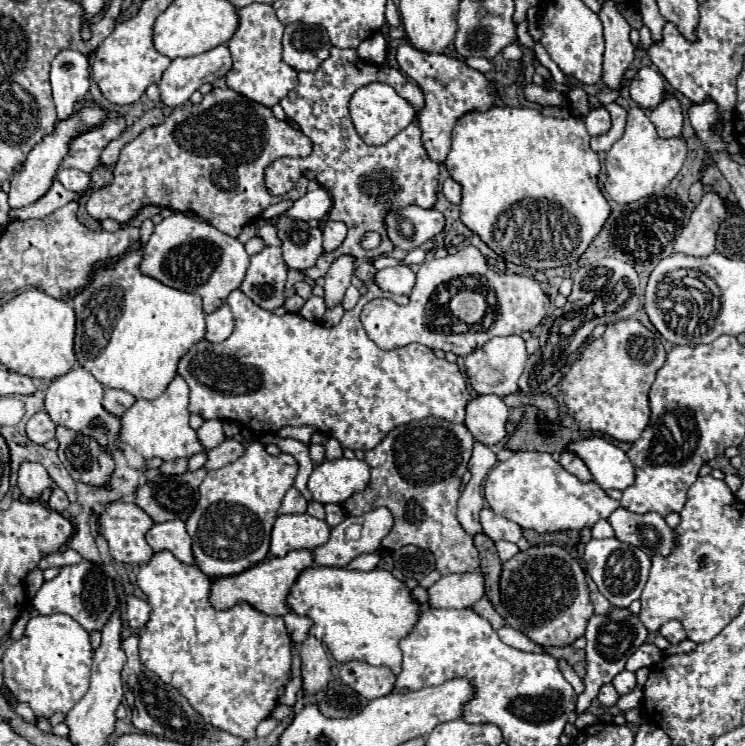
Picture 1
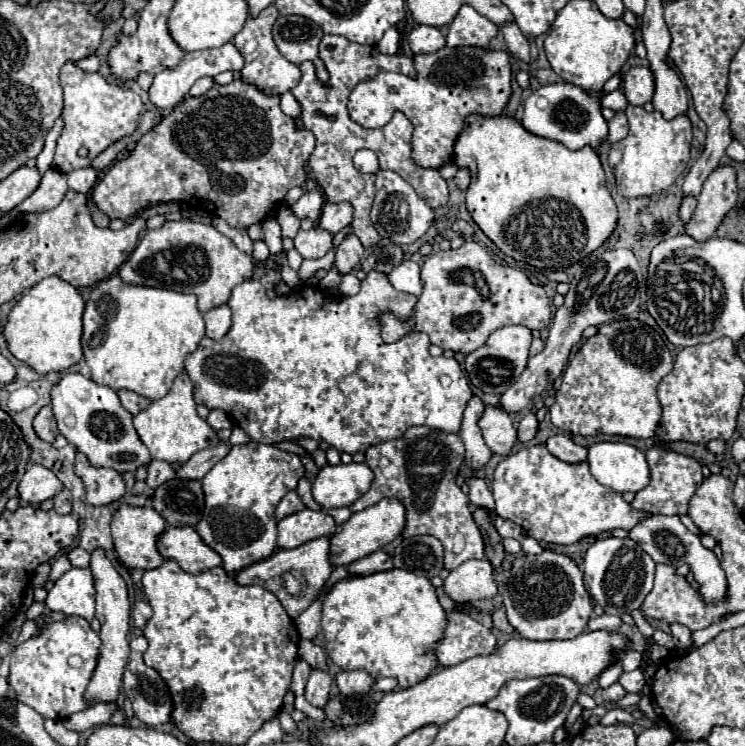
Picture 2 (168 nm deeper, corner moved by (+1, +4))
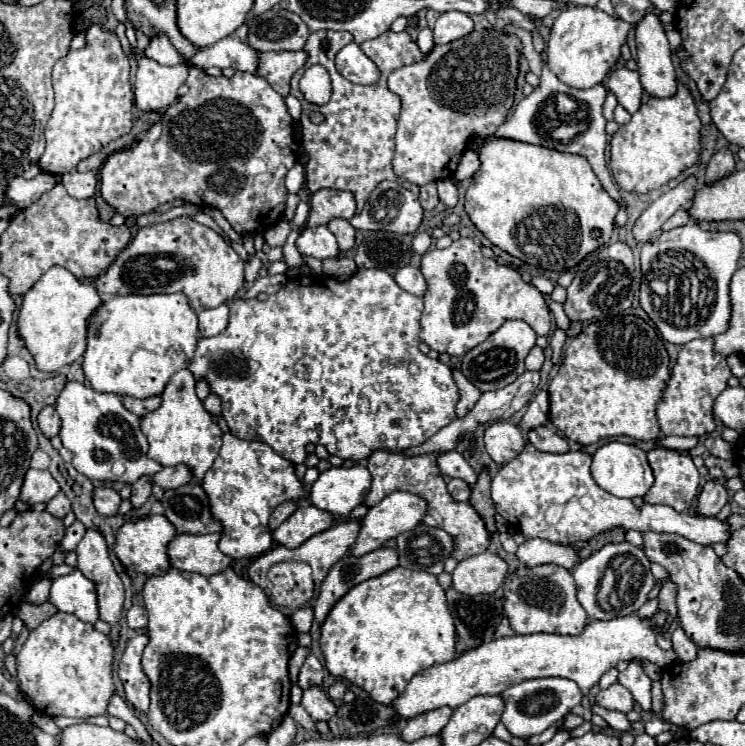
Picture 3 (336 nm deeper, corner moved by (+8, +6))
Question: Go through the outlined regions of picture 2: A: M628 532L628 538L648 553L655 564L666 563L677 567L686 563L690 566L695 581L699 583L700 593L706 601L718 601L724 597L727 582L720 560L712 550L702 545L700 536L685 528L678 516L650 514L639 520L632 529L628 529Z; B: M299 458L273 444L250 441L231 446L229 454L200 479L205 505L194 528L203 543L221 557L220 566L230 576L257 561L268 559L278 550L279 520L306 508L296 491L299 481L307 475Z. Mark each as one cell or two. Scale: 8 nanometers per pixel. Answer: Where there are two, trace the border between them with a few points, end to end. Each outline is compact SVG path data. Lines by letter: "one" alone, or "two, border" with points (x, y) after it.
A: one
B: two, border (295, 490), (289, 490), (276, 505), (274, 516), (278, 521)

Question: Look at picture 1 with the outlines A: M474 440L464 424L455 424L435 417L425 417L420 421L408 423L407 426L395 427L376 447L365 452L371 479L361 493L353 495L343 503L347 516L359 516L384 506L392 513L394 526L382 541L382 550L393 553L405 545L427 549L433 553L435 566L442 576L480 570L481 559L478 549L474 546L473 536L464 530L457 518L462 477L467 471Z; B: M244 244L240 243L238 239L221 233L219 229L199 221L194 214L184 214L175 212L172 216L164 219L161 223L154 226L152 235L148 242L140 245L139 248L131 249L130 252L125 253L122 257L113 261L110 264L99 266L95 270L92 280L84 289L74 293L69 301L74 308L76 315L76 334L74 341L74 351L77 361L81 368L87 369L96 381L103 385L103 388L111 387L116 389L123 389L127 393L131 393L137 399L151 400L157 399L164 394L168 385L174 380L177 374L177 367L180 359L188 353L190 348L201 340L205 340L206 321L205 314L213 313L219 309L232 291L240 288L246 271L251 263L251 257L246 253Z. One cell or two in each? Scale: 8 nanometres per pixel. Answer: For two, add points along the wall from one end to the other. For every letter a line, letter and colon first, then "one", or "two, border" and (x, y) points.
A: one
B: two, border (139, 248), (141, 258), (138, 268), (163, 284), (197, 295), (202, 302), (204, 314)

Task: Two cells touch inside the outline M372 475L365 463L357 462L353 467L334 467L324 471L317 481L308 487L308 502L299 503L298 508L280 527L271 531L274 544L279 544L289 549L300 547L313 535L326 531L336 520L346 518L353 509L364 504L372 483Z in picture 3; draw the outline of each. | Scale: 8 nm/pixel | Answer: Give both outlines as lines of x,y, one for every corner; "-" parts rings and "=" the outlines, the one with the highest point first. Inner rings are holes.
357,462
348,468
332,466
308,487
308,503
332,513
337,520
346,518
353,509
364,504
372,481
365,463
=
302,502
280,527
271,531
271,538
274,544
294,549
313,535
335,525
336,520
332,513
318,509
314,504

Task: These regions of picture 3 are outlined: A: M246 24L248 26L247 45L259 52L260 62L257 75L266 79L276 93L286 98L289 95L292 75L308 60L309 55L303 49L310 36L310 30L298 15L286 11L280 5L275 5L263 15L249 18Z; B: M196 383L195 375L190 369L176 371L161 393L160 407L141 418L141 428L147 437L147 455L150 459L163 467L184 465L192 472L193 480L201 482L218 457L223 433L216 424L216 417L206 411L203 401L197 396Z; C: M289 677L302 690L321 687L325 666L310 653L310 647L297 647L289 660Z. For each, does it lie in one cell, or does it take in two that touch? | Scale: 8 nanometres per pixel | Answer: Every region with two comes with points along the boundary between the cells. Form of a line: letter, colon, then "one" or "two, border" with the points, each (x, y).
A: two, border (302, 50), (270, 50), (259, 53)
B: one
C: two, border (311, 654), (303, 661), (296, 676), (296, 683)

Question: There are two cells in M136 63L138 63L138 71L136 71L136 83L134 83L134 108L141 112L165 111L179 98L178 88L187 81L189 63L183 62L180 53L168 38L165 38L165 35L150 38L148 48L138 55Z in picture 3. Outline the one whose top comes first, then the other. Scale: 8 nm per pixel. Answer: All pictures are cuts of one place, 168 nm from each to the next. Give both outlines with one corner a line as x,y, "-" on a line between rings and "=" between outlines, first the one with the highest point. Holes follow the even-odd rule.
157,35
157,37
150,38
150,44
142,54
164,66
173,67
183,62
180,53
176,51
176,48
172,46
168,38
165,38
165,35
=
142,53
136,59
136,83
134,83
134,108
141,112
162,112
175,103
178,88
186,83
189,63
170,67
160,65

